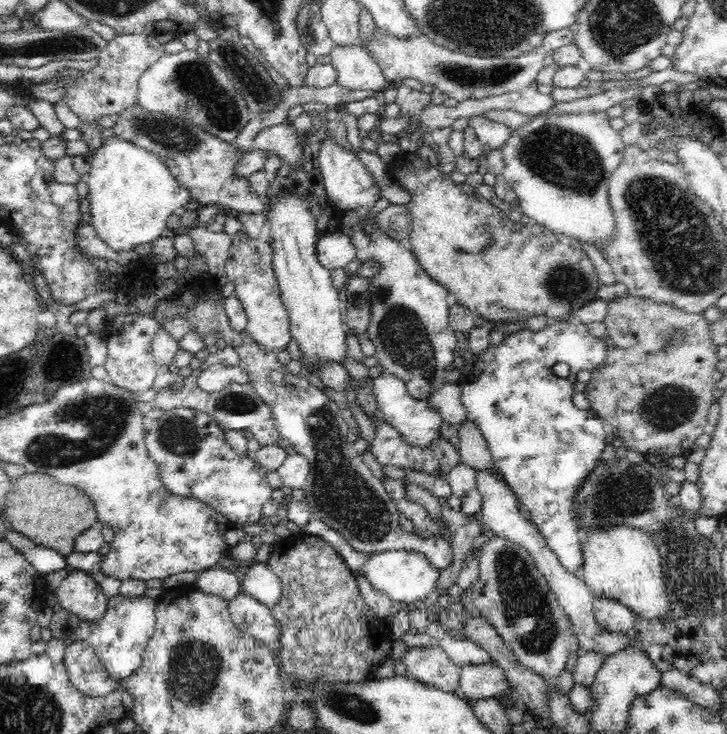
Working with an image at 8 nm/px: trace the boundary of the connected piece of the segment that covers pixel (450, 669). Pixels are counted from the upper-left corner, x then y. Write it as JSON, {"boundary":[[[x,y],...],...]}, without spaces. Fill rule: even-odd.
{"boundary":[[[441,646],[408,647],[407,653],[398,661],[406,665],[408,678],[442,692],[452,692],[461,699],[466,698],[460,690],[460,667],[450,660]]]}

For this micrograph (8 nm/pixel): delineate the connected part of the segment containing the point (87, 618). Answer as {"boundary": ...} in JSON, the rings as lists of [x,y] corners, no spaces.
{"boundary":[[[70,572],[54,591],[58,603],[81,622],[98,623],[107,612],[108,598],[90,573]]]}

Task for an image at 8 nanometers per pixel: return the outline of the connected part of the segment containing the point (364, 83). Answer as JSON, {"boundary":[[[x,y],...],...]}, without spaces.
{"boundary":[[[335,45],[328,59],[336,69],[336,83],[352,91],[382,91],[389,82],[375,60],[358,46]]]}

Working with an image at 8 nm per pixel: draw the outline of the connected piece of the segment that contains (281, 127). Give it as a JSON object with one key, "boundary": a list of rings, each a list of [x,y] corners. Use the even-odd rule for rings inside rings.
{"boundary":[[[286,122],[260,130],[260,134],[254,138],[253,150],[272,151],[282,159],[283,164],[301,169],[303,148],[300,147],[300,137],[295,127]]]}

